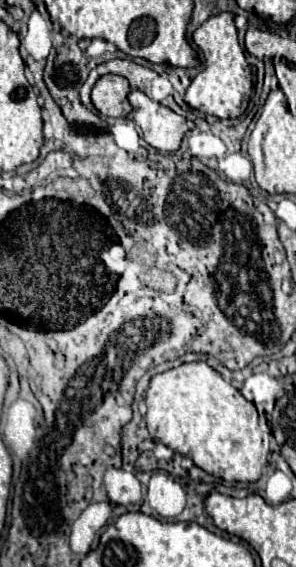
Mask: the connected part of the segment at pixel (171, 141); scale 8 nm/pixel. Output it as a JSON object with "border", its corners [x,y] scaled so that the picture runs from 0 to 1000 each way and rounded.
{"border":[[[446,159],[432,176],[446,183],[446,212],[466,226],[466,236],[541,268],[595,268],[622,236],[655,226],[649,212],[628,212],[574,190],[507,176],[473,159]]]}

